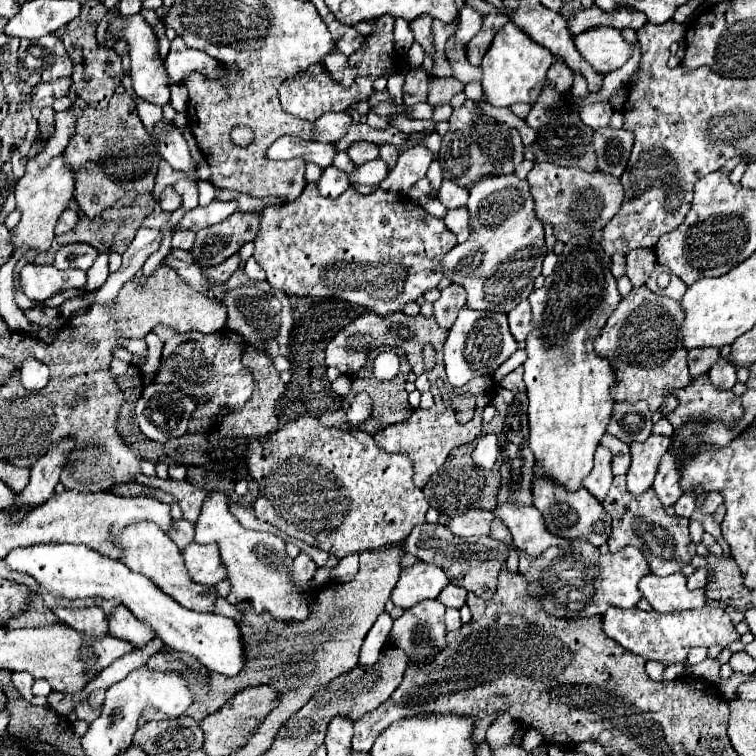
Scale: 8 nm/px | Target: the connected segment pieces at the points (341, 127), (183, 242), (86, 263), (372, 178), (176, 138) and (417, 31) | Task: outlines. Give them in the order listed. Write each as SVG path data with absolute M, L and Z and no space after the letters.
M347 112L323 114L315 122L315 140L333 144L347 134L347 126L351 126L351 116Z
M191 230L173 234L173 248L179 248L179 250L191 250L193 242L195 242L195 232L191 232Z
M67 244L63 248L59 248L53 266L59 270L67 270L67 268L77 268L77 270L89 270L97 258L97 250L85 244Z
M377 158L377 160L371 160L371 162L365 162L361 166L355 166L355 172L349 174L349 180L351 184L365 184L365 186L377 186L381 184L389 174L389 168L387 164Z
M177 128L159 136L159 154L169 166L181 172L195 172L195 162L191 158L189 146Z
M421 16L421 18L413 20L409 26L411 26L413 34L415 34L415 42L417 42L417 44L421 44L421 48L425 50L425 54L429 54L431 58L435 58L431 22L433 22L433 18L429 18L429 16Z

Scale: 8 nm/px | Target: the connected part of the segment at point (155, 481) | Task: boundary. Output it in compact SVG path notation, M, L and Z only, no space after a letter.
M139 476L137 482L173 494L173 496L179 500L179 506L183 508L183 516L185 516L185 520L189 520L191 524L197 522L197 518L199 518L199 510L201 510L203 502L207 500L207 492L195 488L195 486L189 484L187 480L177 482L177 480L171 480L171 478L169 478L169 480L159 480L159 478Z

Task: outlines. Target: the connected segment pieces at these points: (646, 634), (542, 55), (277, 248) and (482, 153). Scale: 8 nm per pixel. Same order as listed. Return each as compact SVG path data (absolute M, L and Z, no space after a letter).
M703 606L701 610L675 610L671 614L659 614L655 610L643 612L639 608L609 608L603 616L603 630L623 648L633 654L639 654L647 660L657 660L665 666L669 664L687 664L687 650L693 646L719 646L727 648L731 642L737 642L737 634L729 614L723 608Z
M507 22L495 36L491 48L483 56L483 92L487 94L487 102L493 106L511 106L515 102L535 104L543 86L547 84L547 70L553 62L553 56L547 48L533 42L519 26Z
M307 184L295 202L267 206L261 212L261 218L261 228L253 242L253 256L267 272L267 280L273 288L283 290L289 296L341 298L379 316L401 312L405 304L415 302L429 288L435 288L445 276L441 260L447 250L457 244L455 234L451 234L441 218L431 216L409 198L395 196L381 188L371 194L359 194L351 186L345 194L331 200L321 196L315 184Z
M465 100L463 106L453 108L453 114L449 118L449 132L443 136L443 144L439 150L439 162L443 168L443 180L451 180L463 188L481 178L513 174L515 164L511 128L483 114L473 100Z

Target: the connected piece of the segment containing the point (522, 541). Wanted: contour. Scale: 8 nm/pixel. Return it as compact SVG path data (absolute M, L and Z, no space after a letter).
M501 504L495 508L495 516L511 530L513 546L527 552L529 556L537 556L549 546L567 546L567 540L545 530L543 516L535 506Z

